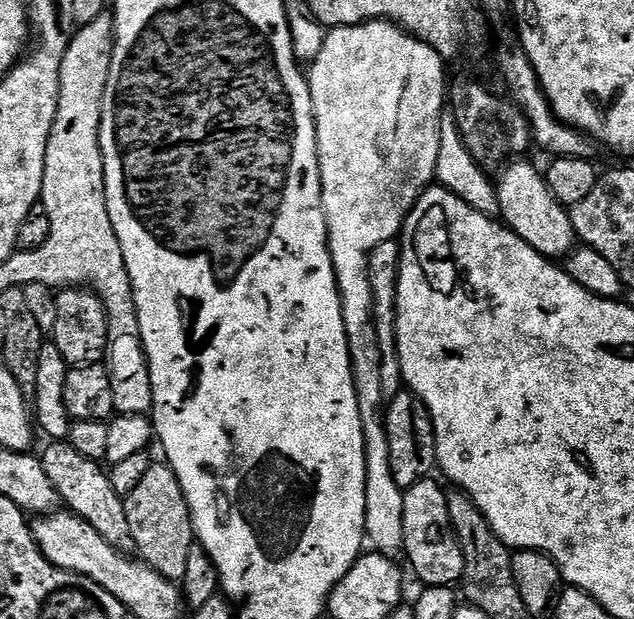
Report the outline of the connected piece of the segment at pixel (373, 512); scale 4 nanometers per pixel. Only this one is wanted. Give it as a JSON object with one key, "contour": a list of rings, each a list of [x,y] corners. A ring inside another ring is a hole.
{"contour":[[[369,20],[352,28],[333,28],[325,35],[316,60],[306,72],[316,119],[316,141],[320,155],[320,197],[328,227],[328,249],[336,275],[336,288],[342,302],[342,322],[348,335],[352,359],[352,377],[364,423],[366,450],[366,540],[381,554],[399,553],[404,546],[402,506],[404,492],[394,482],[390,470],[390,442],[386,438],[382,403],[382,376],[376,334],[372,330],[372,291],[368,274],[368,256],[382,242],[399,237],[404,220],[422,193],[433,187],[438,166],[440,115],[446,111],[444,57],[411,32],[405,32],[391,20]]]}

